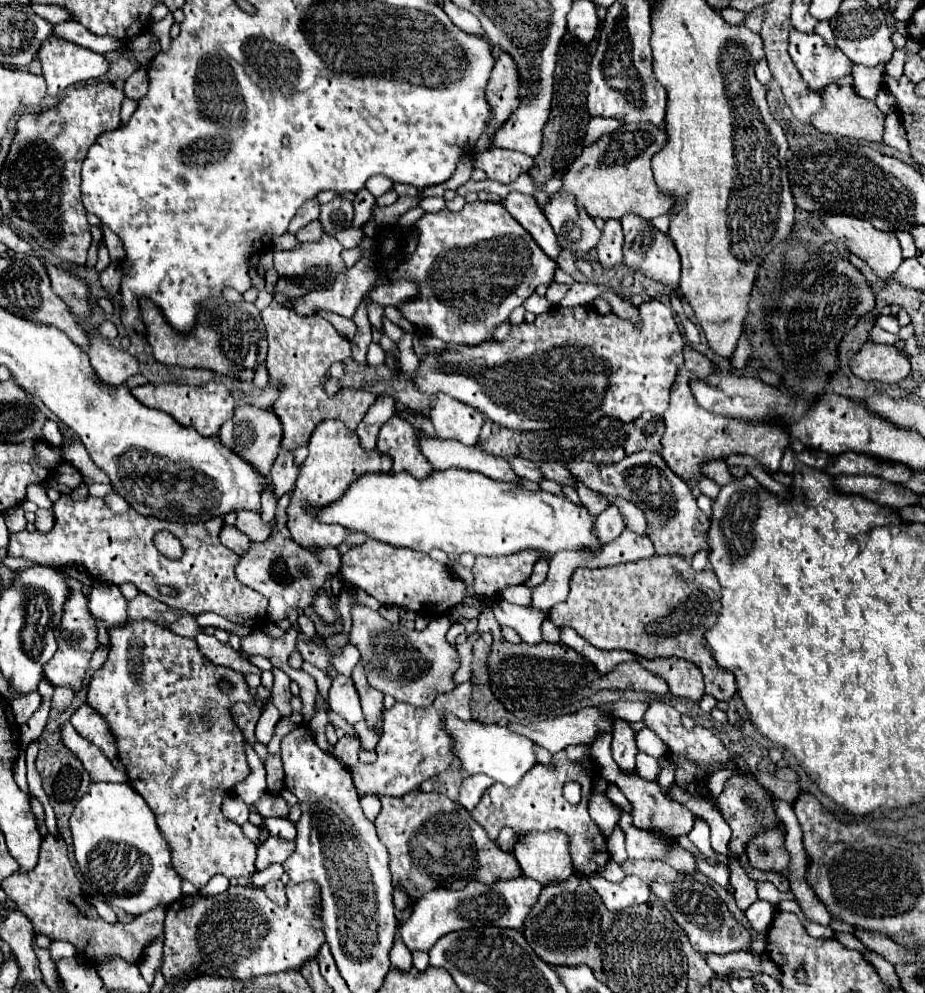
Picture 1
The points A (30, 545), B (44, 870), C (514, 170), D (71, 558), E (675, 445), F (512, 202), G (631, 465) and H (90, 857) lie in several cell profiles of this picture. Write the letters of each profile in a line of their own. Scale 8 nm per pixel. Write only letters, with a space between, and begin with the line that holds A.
A D
B
C
E
F
G
H

